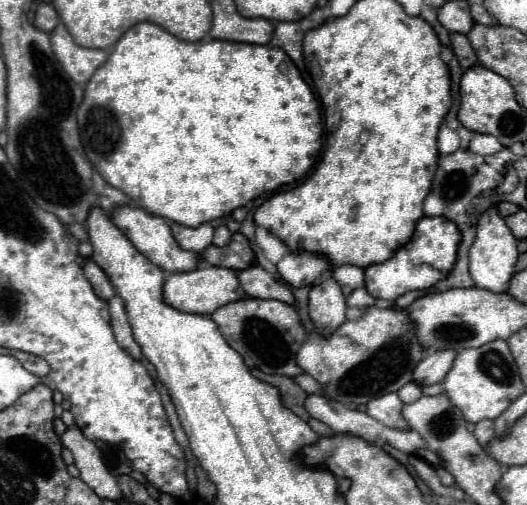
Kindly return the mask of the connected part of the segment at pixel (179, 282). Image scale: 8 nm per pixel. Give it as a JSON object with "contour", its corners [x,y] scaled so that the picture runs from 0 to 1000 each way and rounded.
{"contour":[[[381,527],[362,539],[336,539],[321,543],[309,566],[313,578],[313,598],[324,602],[328,610],[343,618],[362,618],[362,622],[404,622],[412,610],[450,598],[469,590],[469,582],[457,574],[450,539],[438,531],[416,531],[416,527]]]}

